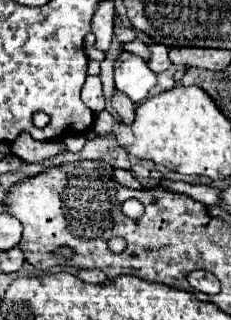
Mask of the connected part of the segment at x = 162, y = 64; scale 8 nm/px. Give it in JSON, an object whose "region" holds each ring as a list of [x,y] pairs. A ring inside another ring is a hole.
{"region":[[[148,43],[148,49],[150,49],[148,65],[152,67],[152,71],[156,71],[156,73],[166,71],[166,69],[170,67],[170,59],[168,59],[168,49],[166,49],[166,45]]]}

